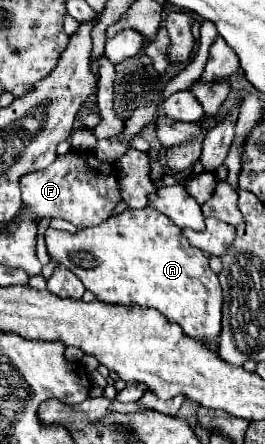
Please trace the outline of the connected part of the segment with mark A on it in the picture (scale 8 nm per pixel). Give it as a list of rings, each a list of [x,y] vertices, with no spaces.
[[[156,208],[124,210],[100,226],[74,234],[48,228],[46,248],[50,258],[72,270],[98,300],[156,308],[168,320],[176,320],[188,336],[218,344],[222,322],[218,274],[208,266],[208,258],[184,238],[182,230]]]

